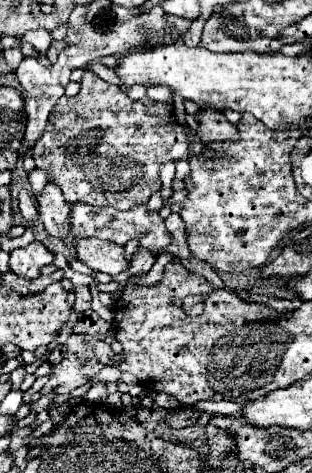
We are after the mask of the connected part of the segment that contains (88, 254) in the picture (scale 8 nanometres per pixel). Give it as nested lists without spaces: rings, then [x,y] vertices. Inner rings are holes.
[[[77,239],[77,257],[89,265],[93,271],[103,271],[107,275],[117,275],[129,269],[129,261],[125,257],[125,247],[103,241],[103,239]]]

